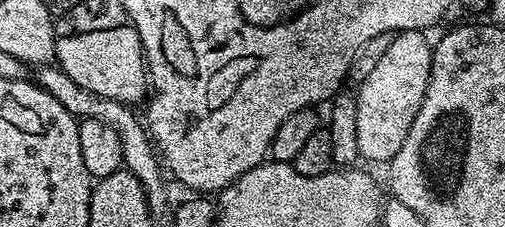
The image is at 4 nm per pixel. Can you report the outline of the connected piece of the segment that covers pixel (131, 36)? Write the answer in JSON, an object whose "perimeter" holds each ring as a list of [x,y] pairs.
{"perimeter":[[[130,25],[101,29],[97,33],[77,33],[73,37],[58,37],[55,40],[54,62],[65,74],[73,77],[81,89],[89,89],[89,93],[128,105],[142,104],[148,98],[149,76],[145,52],[138,33]]]}

